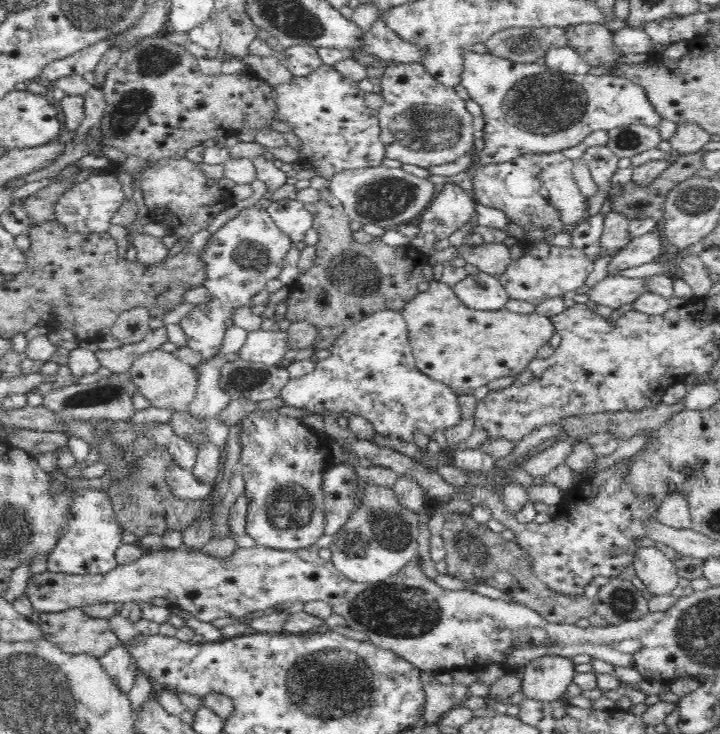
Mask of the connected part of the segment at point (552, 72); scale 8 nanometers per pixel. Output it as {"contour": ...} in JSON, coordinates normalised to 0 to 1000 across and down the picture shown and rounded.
{"contour":[[[660,69],[647,72],[644,75],[644,82],[640,114],[647,120],[651,134],[668,144],[669,158],[674,166],[674,173],[671,174],[672,202],[668,206],[661,207],[661,223],[675,225],[682,222],[696,223],[697,221],[710,221],[710,218],[719,215],[719,213],[728,213],[728,210],[769,210],[772,207],[779,207],[786,202],[803,199],[803,196],[808,195],[810,191],[814,187],[818,187],[818,183],[822,183],[825,178],[846,178],[851,174],[875,172],[883,168],[900,173],[915,174],[917,166],[921,162],[911,154],[910,146],[907,146],[906,140],[900,136],[894,119],[889,117],[888,113],[879,113],[875,108],[863,102],[842,101],[825,104],[818,99],[813,102],[789,101],[772,94],[764,94],[758,87],[714,84],[713,82],[697,79],[696,76],[686,76],[683,72],[664,74]]]}

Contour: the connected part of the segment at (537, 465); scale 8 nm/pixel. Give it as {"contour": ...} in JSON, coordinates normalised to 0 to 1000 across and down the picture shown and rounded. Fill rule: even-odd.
{"contour":[[[772,602],[769,608],[758,610],[758,613],[728,631],[726,638],[739,650],[754,649],[760,651],[767,640],[788,628],[792,619],[797,616],[797,610],[799,608],[793,602]]]}

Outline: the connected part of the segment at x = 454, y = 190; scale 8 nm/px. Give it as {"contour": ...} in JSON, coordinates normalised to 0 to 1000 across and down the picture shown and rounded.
{"contour":[[[619,251],[606,272],[588,287],[586,302],[581,305],[583,316],[568,334],[594,349],[604,330],[624,324],[653,304],[657,293],[664,292],[660,278],[639,253]]]}

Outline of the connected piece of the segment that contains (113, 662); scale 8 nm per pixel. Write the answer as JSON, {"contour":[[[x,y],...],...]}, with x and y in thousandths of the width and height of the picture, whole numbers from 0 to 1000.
{"contour":[[[174,879],[161,880],[147,894],[142,894],[138,902],[165,940],[179,946],[185,937],[188,920],[193,909],[186,903],[183,894],[175,887]]]}

